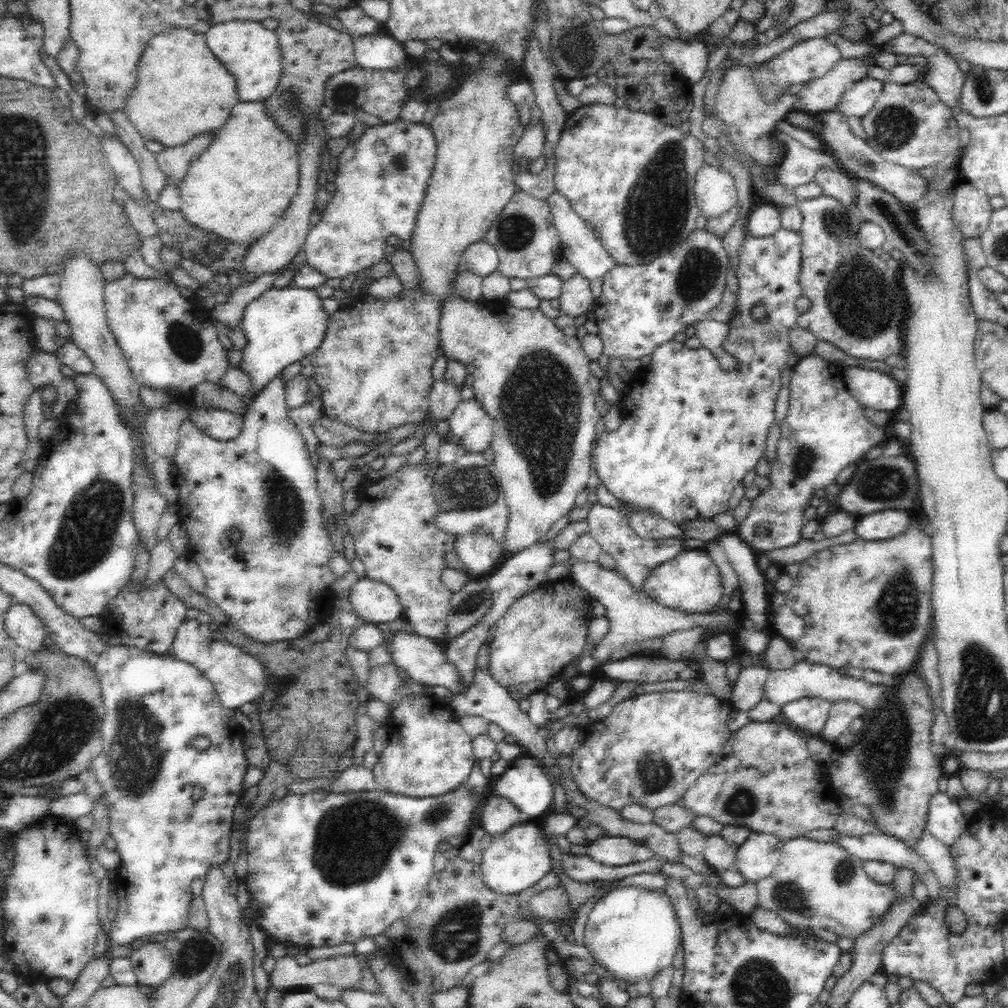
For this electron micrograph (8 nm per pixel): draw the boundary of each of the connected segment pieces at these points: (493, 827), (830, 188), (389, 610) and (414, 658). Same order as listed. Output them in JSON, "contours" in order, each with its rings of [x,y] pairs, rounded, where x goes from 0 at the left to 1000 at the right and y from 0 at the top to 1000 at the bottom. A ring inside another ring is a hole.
{"contours":[[[[488,788],[477,799],[478,821],[487,830],[498,828],[511,818],[520,816],[518,807],[503,792],[496,792]]],[[[815,166],[810,170],[807,179],[815,188],[815,192],[831,197],[838,205],[848,204],[849,186],[841,172]]],[[[363,571],[348,581],[345,594],[350,606],[365,618],[389,617],[401,612],[391,585],[383,578]]],[[[394,626],[386,630],[386,632],[385,629],[381,629],[380,637],[384,637],[386,646],[391,654],[391,659],[403,666],[403,669],[407,671],[409,676],[422,681],[442,682],[450,688],[458,688],[465,684],[465,681],[459,681],[454,664],[444,657],[441,644],[436,638],[404,626]]]]}

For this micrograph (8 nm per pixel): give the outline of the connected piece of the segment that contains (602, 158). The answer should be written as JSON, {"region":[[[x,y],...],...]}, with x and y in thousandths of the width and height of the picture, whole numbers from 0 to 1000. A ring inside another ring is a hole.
{"region":[[[587,102],[576,104],[563,112],[558,133],[551,148],[551,188],[554,191],[562,194],[565,199],[568,210],[575,214],[575,217],[586,220],[588,227],[595,231],[595,241],[601,251],[611,259],[611,264],[606,266],[597,280],[597,294],[591,297],[588,312],[593,322],[593,332],[598,340],[598,350],[604,356],[612,355],[617,357],[640,358],[663,337],[667,337],[673,329],[677,329],[687,323],[688,319],[701,315],[704,309],[715,300],[720,287],[720,276],[723,266],[723,255],[717,246],[716,234],[708,233],[698,226],[692,226],[690,217],[695,212],[690,200],[688,181],[692,169],[698,165],[698,143],[686,132],[679,132],[673,128],[672,123],[662,123],[655,119],[648,112],[628,110],[622,105],[612,107],[609,104]]]}

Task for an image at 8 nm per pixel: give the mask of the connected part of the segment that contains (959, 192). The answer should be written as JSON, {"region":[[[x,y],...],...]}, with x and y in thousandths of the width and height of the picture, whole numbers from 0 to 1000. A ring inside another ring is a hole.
{"region":[[[951,180],[946,189],[946,219],[956,237],[969,236],[981,224],[986,205],[981,194],[957,180]]]}

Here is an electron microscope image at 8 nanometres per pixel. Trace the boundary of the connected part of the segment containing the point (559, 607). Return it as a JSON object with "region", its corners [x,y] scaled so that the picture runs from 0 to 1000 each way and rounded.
{"region":[[[567,570],[541,578],[536,583],[516,591],[490,621],[490,633],[484,637],[486,654],[483,666],[496,681],[504,685],[510,694],[514,695],[529,688],[541,686],[544,679],[552,675],[552,671],[562,660],[577,647],[582,637],[585,600],[584,591],[572,580]]]}

